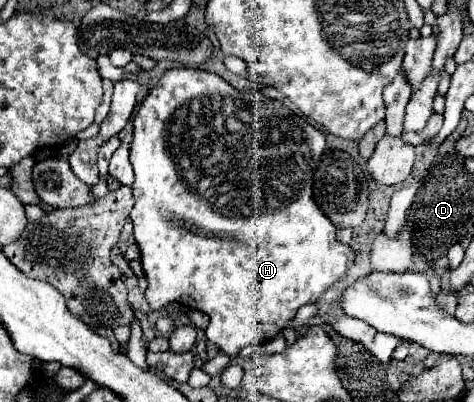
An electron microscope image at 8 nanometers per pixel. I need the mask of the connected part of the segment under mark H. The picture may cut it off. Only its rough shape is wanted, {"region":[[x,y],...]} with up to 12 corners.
{"region":[[167,70],[135,120],[151,310],[227,356],[353,248],[313,200],[325,134]]}

